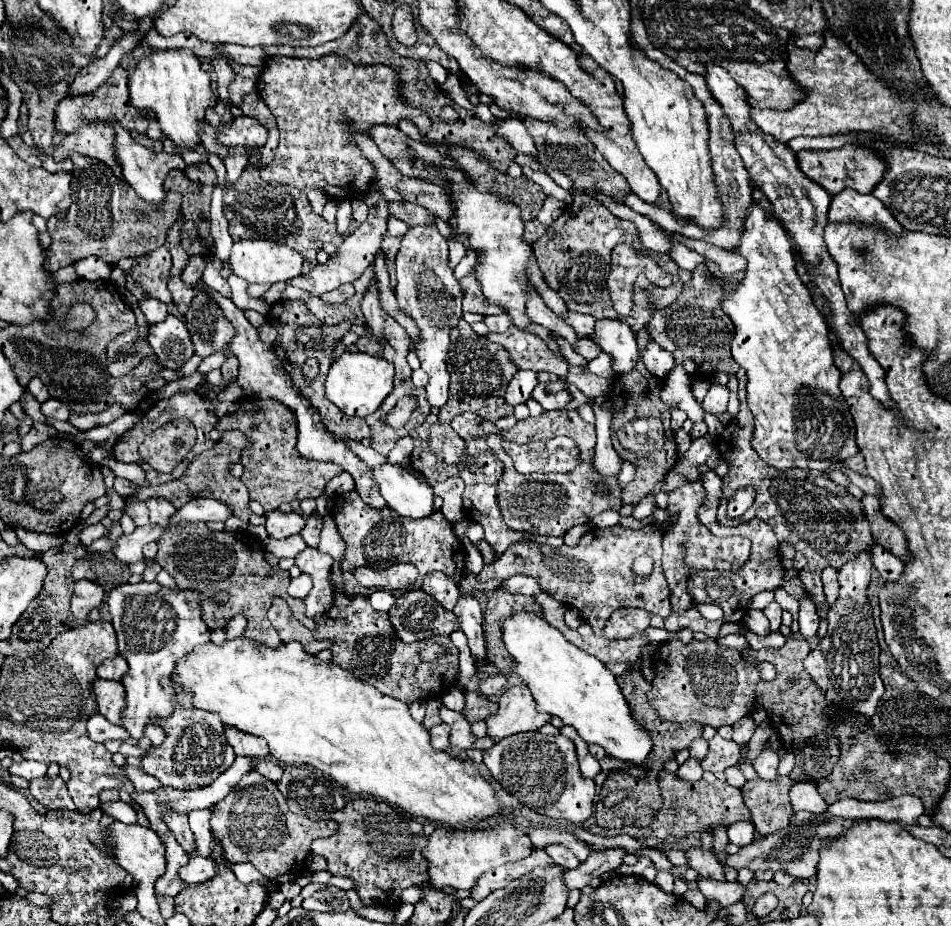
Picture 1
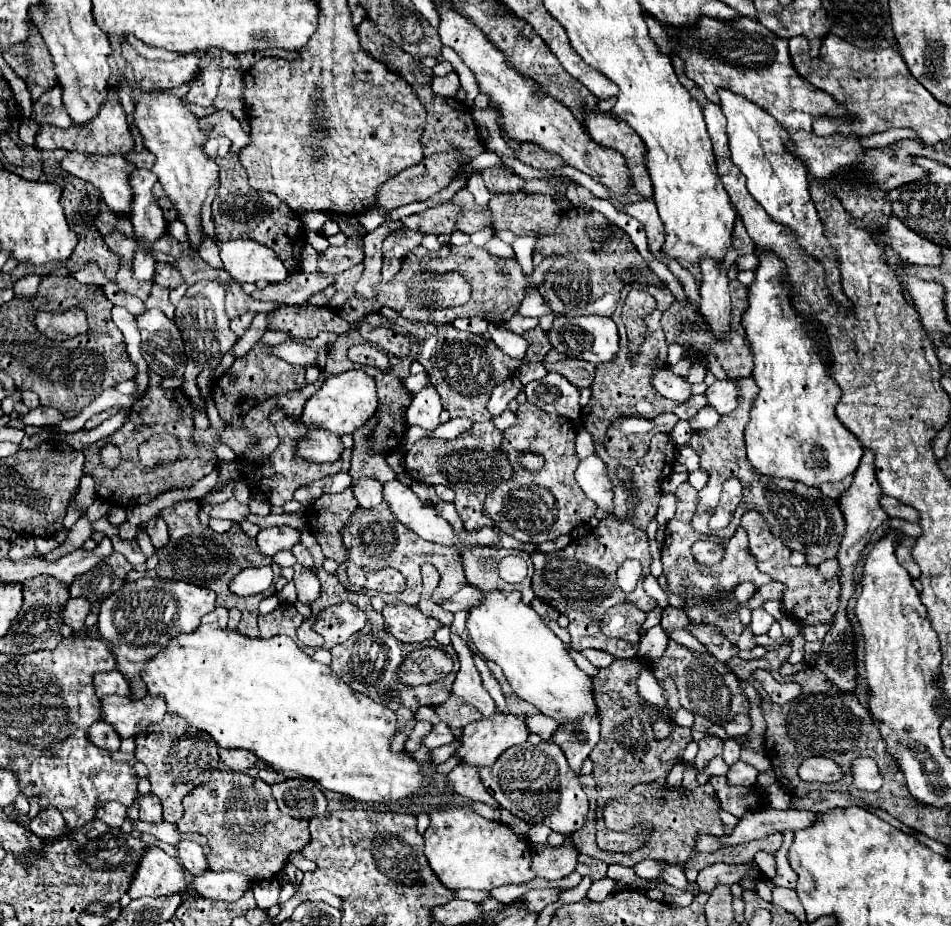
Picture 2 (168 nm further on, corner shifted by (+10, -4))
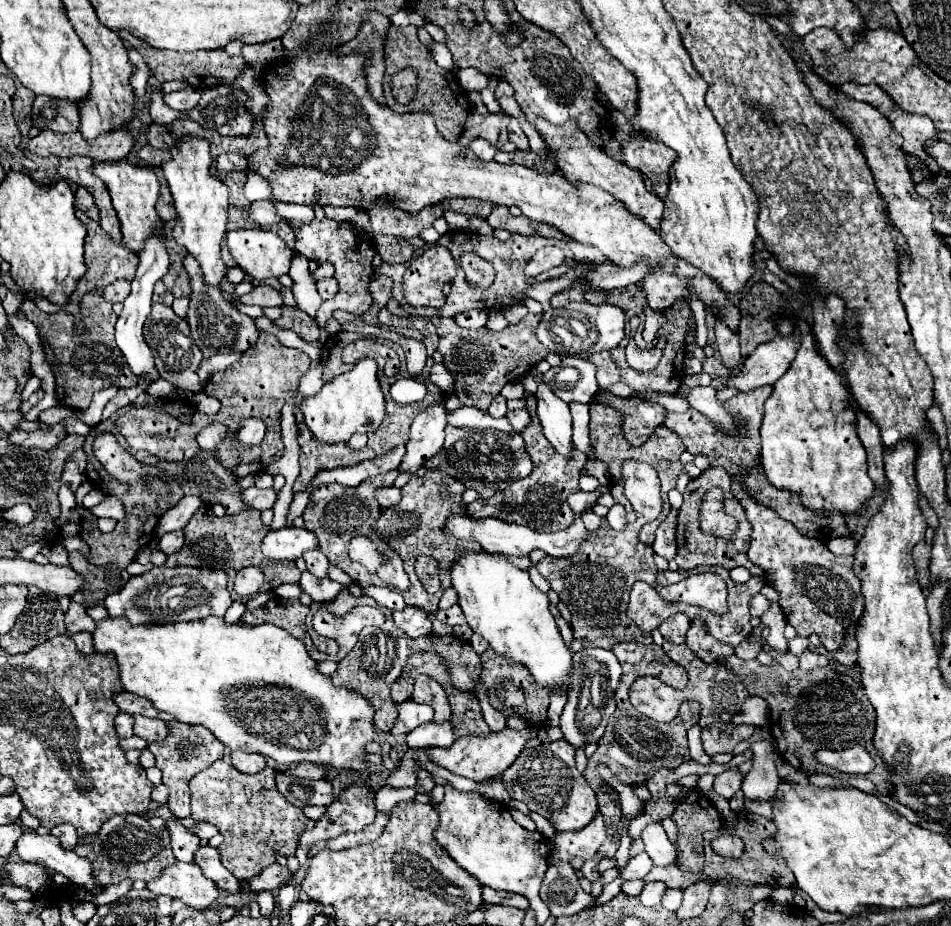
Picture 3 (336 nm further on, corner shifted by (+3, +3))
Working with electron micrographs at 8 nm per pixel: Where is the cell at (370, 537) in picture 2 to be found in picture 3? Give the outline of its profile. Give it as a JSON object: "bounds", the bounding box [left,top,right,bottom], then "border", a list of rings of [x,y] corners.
{"bounds":[378,471,482,613],"border":[[[428,471],[424,477],[416,477],[416,491],[420,493],[412,493],[412,479],[402,487],[402,501],[394,507],[394,509],[386,509],[382,511],[382,515],[378,517],[378,533],[382,537],[386,537],[386,541],[396,547],[396,553],[402,557],[404,561],[404,571],[410,577],[410,587],[408,591],[404,591],[404,599],[410,607],[420,607],[426,613],[436,613],[438,609],[438,595],[428,595],[416,573],[414,573],[414,563],[418,555],[428,555],[428,557],[440,557],[442,565],[450,565],[452,559],[456,555],[460,555],[460,549],[468,549],[468,551],[480,551],[482,547],[472,541],[472,543],[462,543],[456,539],[450,539],[444,535],[444,525],[448,521],[448,517],[452,515],[466,515],[466,503],[462,501],[462,493],[466,491],[466,487],[456,479],[446,475],[444,471]]]}

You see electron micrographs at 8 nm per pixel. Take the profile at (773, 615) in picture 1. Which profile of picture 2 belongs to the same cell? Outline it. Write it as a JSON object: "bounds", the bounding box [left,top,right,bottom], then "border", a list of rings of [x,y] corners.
{"bounds":[749,608,773,634],"border":[[[765,608],[753,610],[753,618],[751,618],[751,624],[749,624],[753,634],[767,634],[771,624],[773,624],[773,616]]]}

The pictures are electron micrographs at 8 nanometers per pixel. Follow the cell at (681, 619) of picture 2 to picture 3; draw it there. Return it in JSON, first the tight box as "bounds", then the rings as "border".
{"bounds":[658,613,690,643],"border":[[[676,613],[672,615],[670,619],[666,619],[658,631],[664,635],[666,641],[672,641],[672,643],[684,643],[686,641],[686,631],[690,627],[690,619],[684,615],[684,613]]]}

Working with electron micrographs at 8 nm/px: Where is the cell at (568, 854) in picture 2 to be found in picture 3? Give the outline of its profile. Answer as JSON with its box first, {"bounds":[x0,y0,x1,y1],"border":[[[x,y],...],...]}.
{"bounds":[550,811,606,861],"border":[[[598,811],[592,823],[588,823],[580,831],[572,833],[556,833],[554,839],[550,841],[550,853],[556,859],[570,861],[572,857],[582,857],[592,859],[598,851],[598,847],[606,841],[606,831],[604,831],[604,817]]]}

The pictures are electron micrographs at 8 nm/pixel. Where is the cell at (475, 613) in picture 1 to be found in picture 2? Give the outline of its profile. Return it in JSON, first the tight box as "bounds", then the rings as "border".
{"bounds":[451,634,495,716],"border":[[[451,634],[451,646],[459,656],[459,672],[453,682],[453,694],[473,704],[477,710],[483,712],[483,716],[491,716],[495,712],[495,702],[485,690],[481,674],[475,668],[475,662],[473,662],[475,652],[471,650],[469,642],[463,640],[459,634]]]}

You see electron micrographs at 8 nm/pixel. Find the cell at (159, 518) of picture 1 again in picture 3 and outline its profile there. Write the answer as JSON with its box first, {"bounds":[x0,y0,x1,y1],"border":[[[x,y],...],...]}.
{"bounds":[160,529,184,555],"border":[[[182,529],[172,531],[172,533],[166,533],[166,535],[160,537],[160,549],[162,549],[166,555],[172,555],[172,553],[180,551],[182,545],[184,545],[184,533],[182,533]]]}

